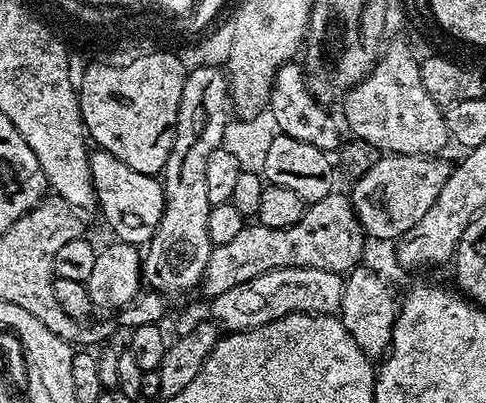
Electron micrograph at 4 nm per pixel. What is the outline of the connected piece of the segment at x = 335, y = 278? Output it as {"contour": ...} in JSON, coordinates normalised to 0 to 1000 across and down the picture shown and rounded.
{"contour":[[[576,665],[549,670],[533,690],[514,690],[494,710],[481,710],[461,730],[436,737],[428,782],[465,826],[506,824],[549,799],[566,799],[609,774],[630,774],[642,784],[681,784],[700,777],[710,717],[710,685],[681,670],[646,665]]]}

